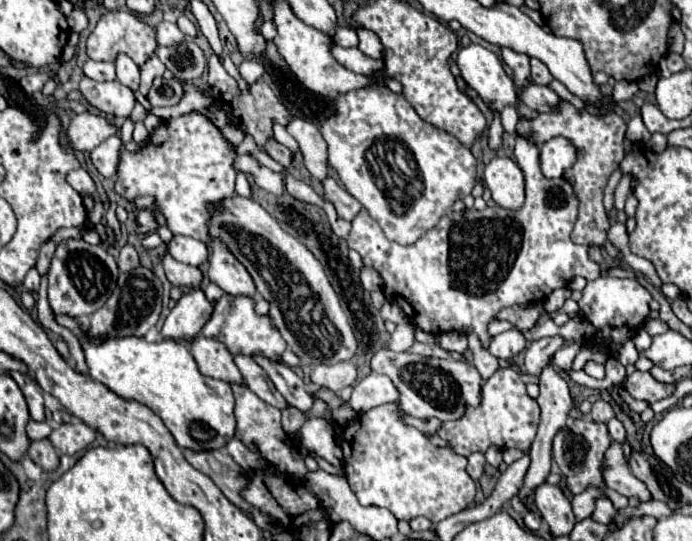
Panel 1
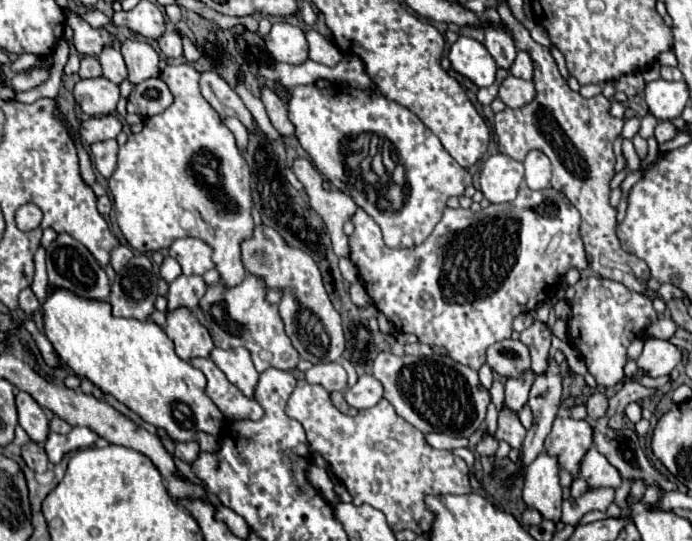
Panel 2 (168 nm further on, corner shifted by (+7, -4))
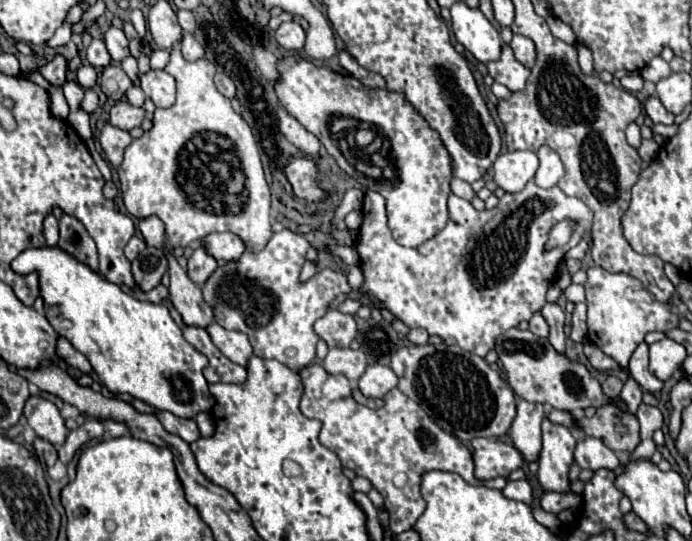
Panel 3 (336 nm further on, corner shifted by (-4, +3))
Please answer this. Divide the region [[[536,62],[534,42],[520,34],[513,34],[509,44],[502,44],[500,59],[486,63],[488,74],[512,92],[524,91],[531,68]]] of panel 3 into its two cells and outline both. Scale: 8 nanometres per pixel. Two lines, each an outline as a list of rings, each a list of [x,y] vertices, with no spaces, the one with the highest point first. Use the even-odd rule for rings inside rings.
[[[513,34],[513,38],[510,41],[510,47],[512,48],[516,60],[531,69],[536,62],[536,48],[534,42],[520,34]]]
[[[502,44],[500,59],[486,63],[488,74],[512,92],[524,91],[531,69],[516,60],[510,44]]]

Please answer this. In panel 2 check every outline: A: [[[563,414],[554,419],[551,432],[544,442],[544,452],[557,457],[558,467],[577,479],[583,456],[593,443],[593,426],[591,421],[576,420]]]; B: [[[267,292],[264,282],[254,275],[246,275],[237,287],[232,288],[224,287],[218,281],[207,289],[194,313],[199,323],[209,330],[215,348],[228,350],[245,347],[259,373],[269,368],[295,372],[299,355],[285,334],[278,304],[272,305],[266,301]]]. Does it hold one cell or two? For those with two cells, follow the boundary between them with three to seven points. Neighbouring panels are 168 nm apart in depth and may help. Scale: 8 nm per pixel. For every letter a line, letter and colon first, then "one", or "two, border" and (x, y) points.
A: one
B: one

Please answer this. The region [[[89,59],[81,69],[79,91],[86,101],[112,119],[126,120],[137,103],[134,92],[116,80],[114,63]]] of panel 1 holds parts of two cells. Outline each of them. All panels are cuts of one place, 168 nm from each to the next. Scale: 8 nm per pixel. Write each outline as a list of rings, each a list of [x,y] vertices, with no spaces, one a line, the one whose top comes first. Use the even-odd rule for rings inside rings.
[[[89,59],[81,69],[83,76],[95,79],[95,81],[115,81],[116,73],[114,73],[114,63],[106,63],[107,61],[96,61]]]
[[[82,75],[78,90],[90,105],[114,120],[126,120],[137,103],[134,92],[117,80],[100,82]]]

